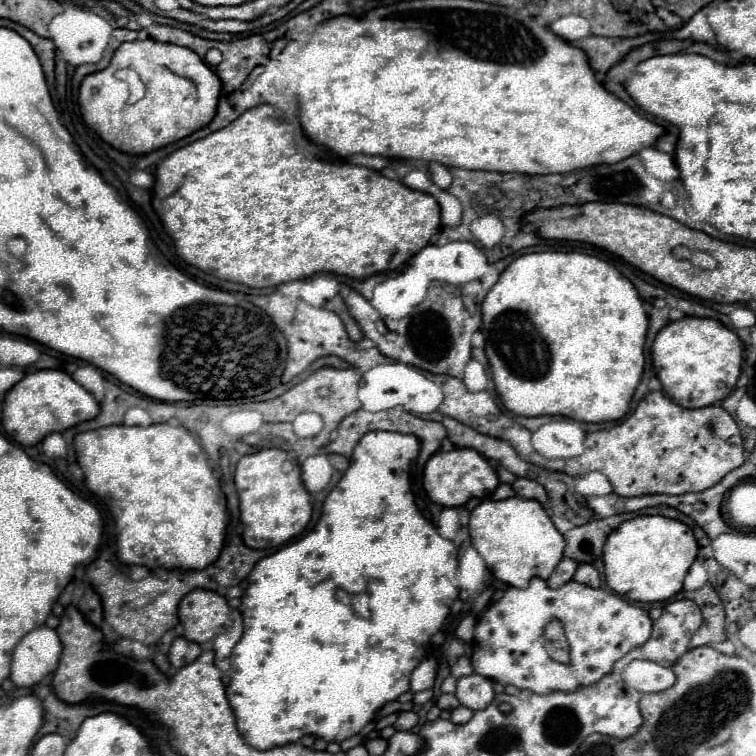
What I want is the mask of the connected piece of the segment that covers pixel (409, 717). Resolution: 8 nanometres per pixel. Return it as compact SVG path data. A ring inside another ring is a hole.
M412 710L402 711L398 715L398 720L396 720L394 728L396 730L412 730L416 724L418 724L418 716L416 716L415 712Z

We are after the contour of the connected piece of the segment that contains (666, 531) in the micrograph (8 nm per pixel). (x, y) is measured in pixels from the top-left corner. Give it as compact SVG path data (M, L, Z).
M638 516L638 518L622 522L608 536L608 542L604 544L606 584L616 594L626 596L628 600L634 600L634 602L662 602L682 590L684 576L688 568L692 566L696 554L698 554L698 542L686 524L672 518L664 518L664 516Z

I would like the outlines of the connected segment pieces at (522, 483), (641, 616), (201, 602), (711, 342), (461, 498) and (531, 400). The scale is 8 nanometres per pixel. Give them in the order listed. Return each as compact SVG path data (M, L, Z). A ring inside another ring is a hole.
M516 478L514 484L512 484L512 488L516 490L516 494L518 494L520 498L532 498L532 500L540 502L542 506L548 502L546 490L544 490L538 482L534 482L534 480L528 480L528 478Z
M532 578L528 588L508 588L500 600L490 604L476 624L476 636L472 646L472 668L476 674L486 676L500 684L512 684L520 690L532 690L536 694L550 694L550 692L576 692L580 686L592 686L604 678L604 674L612 672L612 666L616 660L620 660L628 650L634 650L636 646L642 646L652 632L652 620L644 608L632 606L624 598L600 590L590 588L584 584L578 584L570 580L558 590L552 590L542 578ZM550 614L554 614L562 624L566 638L570 642L570 662L560 664L554 662L546 650L544 650L544 638L542 628L550 620Z
M194 590L186 594L178 606L184 626L184 638L196 644L208 644L216 632L230 622L228 600L210 590Z
M684 316L658 332L651 358L664 392L674 402L684 408L704 408L724 400L734 390L741 374L742 342L718 320Z
M454 448L450 452L436 452L424 468L424 490L442 506L464 506L470 498L488 498L498 488L498 474L484 456L476 450Z
M582 252L518 256L482 302L486 358L502 404L518 416L566 416L578 422L614 422L626 416L642 380L648 316L634 284L612 264Z

